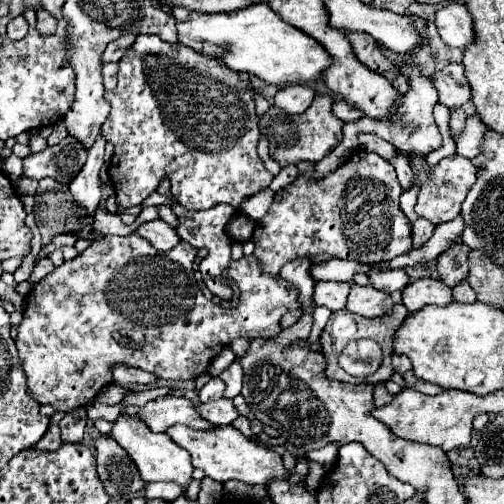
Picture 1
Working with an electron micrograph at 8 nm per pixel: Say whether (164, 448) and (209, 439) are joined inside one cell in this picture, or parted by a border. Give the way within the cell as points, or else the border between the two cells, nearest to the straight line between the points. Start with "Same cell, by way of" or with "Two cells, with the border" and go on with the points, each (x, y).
Two cells, with the border (165, 433), (175, 444), (178, 444), (179, 446), (181, 446), (181, 448), (185, 448), (185, 450), (189, 452), (190, 457), (192, 458), (194, 468)

